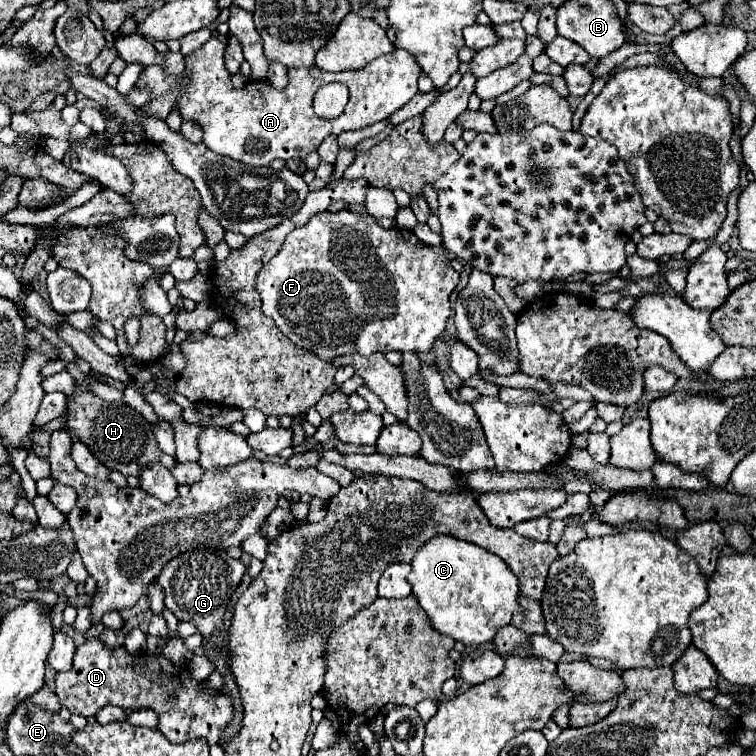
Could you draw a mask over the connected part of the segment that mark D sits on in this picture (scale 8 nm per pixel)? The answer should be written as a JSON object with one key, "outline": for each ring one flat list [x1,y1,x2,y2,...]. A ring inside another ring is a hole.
{"outline":[[87,640,81,644,73,656,73,668,69,672,59,672,55,686,61,706,71,714,81,714,85,718,93,718,97,710,107,704,123,710,151,708,159,716,159,730,173,744,193,738,205,738,209,744,219,744,225,726,233,718,231,698,221,692,215,692,213,696,201,692,201,682,189,676,187,666,171,666,167,658,153,658,147,652,131,656,125,646,117,648,117,652,105,652,101,640]]}

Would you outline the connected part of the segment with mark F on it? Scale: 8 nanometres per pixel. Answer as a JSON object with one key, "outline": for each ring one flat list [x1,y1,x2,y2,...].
{"outline":[[343,210,343,212,337,212,337,214,331,214,331,212,319,212,317,216,313,216,305,226,289,232,285,244,281,246,281,250,277,252,277,256,273,256,273,260,269,260,257,274,255,278,255,286,257,286,257,292,261,294,261,310,265,316,269,316,277,328,293,342,297,344,299,348,305,348,305,350,311,350,315,352,321,360,327,360,331,362,335,356,343,356,343,354,361,354,361,356,369,356,373,352,391,352,391,350,397,350,397,352,407,352,407,350,413,350,413,352,427,352,433,342,443,334,445,330,445,324,447,324,447,318,451,314,451,306,449,306,449,296,451,292,457,288,459,284,459,274,447,264,447,260,451,260,451,254,445,252,443,246,427,246,423,244,421,240,415,238,415,234,411,230,403,230,403,228,391,228,391,230,385,230,381,226,377,226,375,218,369,216,369,214,357,214,357,212,351,212,351,210]]}

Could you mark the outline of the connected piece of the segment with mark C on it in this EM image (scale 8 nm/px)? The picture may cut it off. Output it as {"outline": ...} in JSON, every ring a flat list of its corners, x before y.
{"outline":[[433,536,413,558,411,562,413,570,407,576,409,584,413,586,413,596,417,598,419,606,429,616,431,628,451,636,453,640,463,642,469,648,487,644,493,640,493,636,499,632,499,628,507,626,513,618,513,614,519,610,517,598,519,598,519,582,508,566,495,554,485,552,483,548,477,548,475,544,469,544,465,540,449,538,449,536]]}

